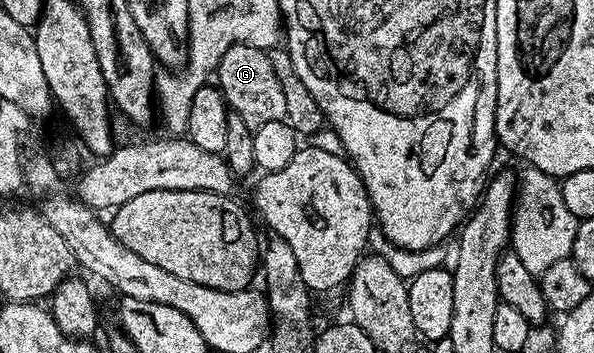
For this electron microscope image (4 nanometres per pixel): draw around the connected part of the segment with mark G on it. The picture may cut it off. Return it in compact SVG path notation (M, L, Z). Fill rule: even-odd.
M248 44L230 46L218 65L216 85L226 98L227 106L235 110L253 131L286 117L284 92L280 88L280 80L276 80L276 72L272 72L272 60L267 51Z

